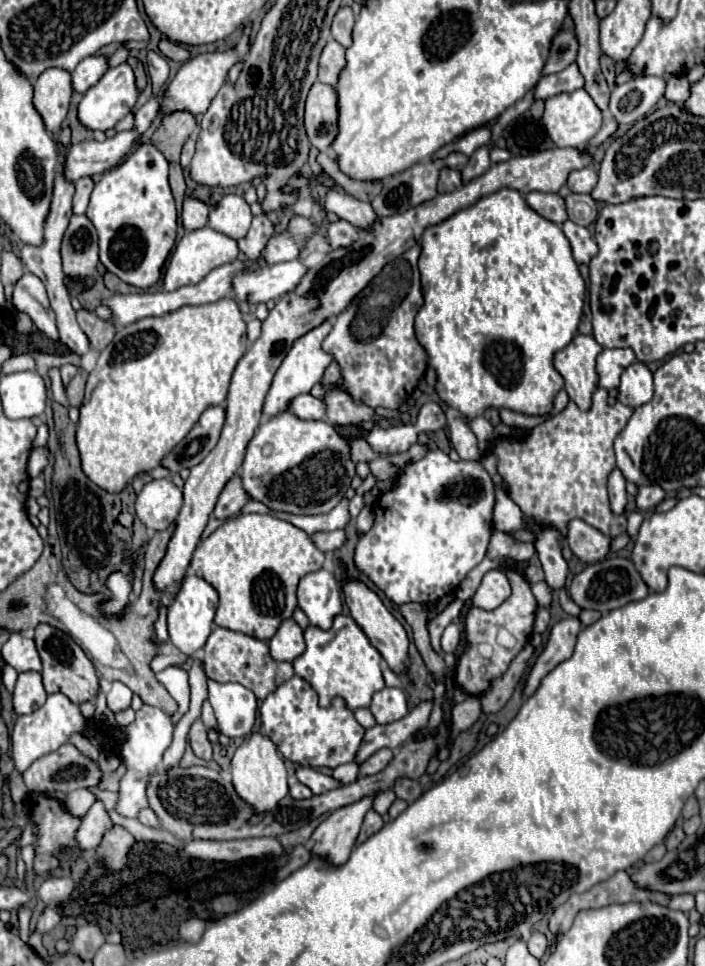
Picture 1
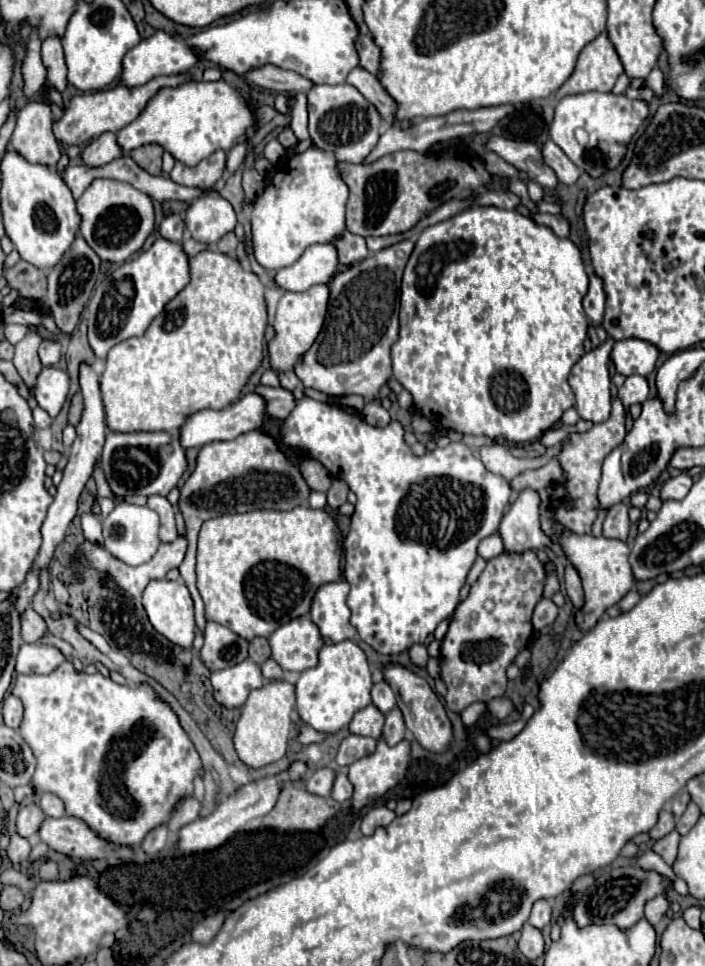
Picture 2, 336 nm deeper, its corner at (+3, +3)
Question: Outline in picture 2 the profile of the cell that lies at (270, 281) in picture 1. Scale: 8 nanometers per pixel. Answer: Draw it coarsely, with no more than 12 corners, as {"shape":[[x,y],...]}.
{"shape":[[313,244],[275,274],[283,290],[305,292],[337,270],[333,244]]}

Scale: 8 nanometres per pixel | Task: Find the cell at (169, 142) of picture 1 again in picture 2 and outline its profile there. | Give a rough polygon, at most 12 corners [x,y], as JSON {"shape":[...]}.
{"shape":[[145,144],[131,158],[153,176],[161,176],[163,148]]}

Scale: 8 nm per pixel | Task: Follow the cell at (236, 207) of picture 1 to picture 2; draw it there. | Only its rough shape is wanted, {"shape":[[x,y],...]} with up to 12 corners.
{"shape":[[217,194],[193,200],[189,236],[213,246],[237,226],[233,206]]}

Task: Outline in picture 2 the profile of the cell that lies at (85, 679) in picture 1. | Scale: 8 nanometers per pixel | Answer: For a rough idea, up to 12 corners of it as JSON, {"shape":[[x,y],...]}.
{"shape":[[33,608],[21,614],[21,638],[35,644],[47,624]]}

